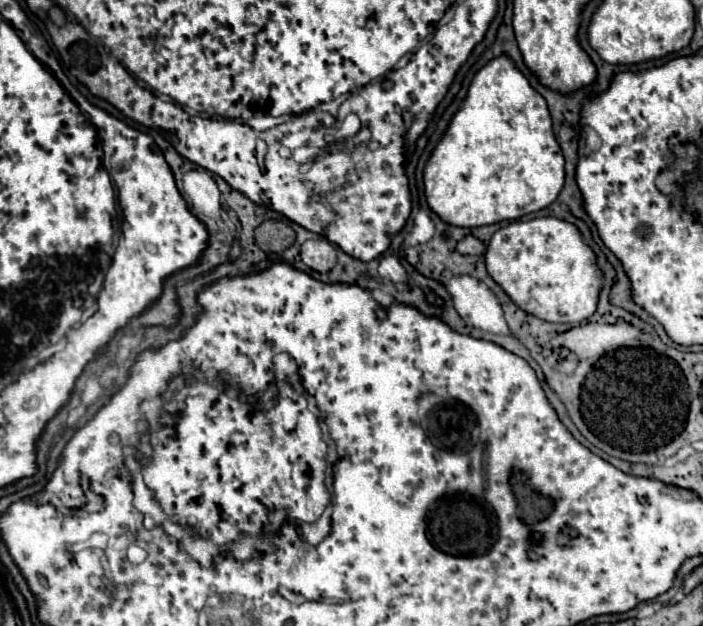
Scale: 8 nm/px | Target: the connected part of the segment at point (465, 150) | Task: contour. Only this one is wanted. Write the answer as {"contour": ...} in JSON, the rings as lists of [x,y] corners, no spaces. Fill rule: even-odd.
{"contour":[[[509,57],[487,63],[469,87],[469,97],[455,113],[447,133],[425,165],[425,193],[429,207],[449,225],[479,227],[503,219],[519,219],[527,213],[549,207],[565,183],[565,159],[553,135],[545,99],[529,85]]]}

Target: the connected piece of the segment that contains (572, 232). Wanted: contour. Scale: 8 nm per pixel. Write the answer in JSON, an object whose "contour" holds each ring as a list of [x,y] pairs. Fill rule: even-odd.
{"contour":[[[555,217],[513,221],[493,235],[485,261],[489,275],[507,291],[513,303],[539,319],[577,325],[597,311],[603,271],[597,266],[593,249],[569,221]],[[587,261],[593,261],[595,267],[583,267]]]}

